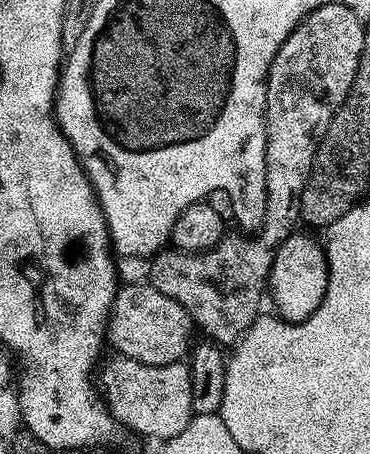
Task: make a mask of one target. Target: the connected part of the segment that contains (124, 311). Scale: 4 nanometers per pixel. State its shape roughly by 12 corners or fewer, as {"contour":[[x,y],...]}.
{"contour":[[151,283],[119,289],[110,342],[139,364],[179,364],[194,325]]}

